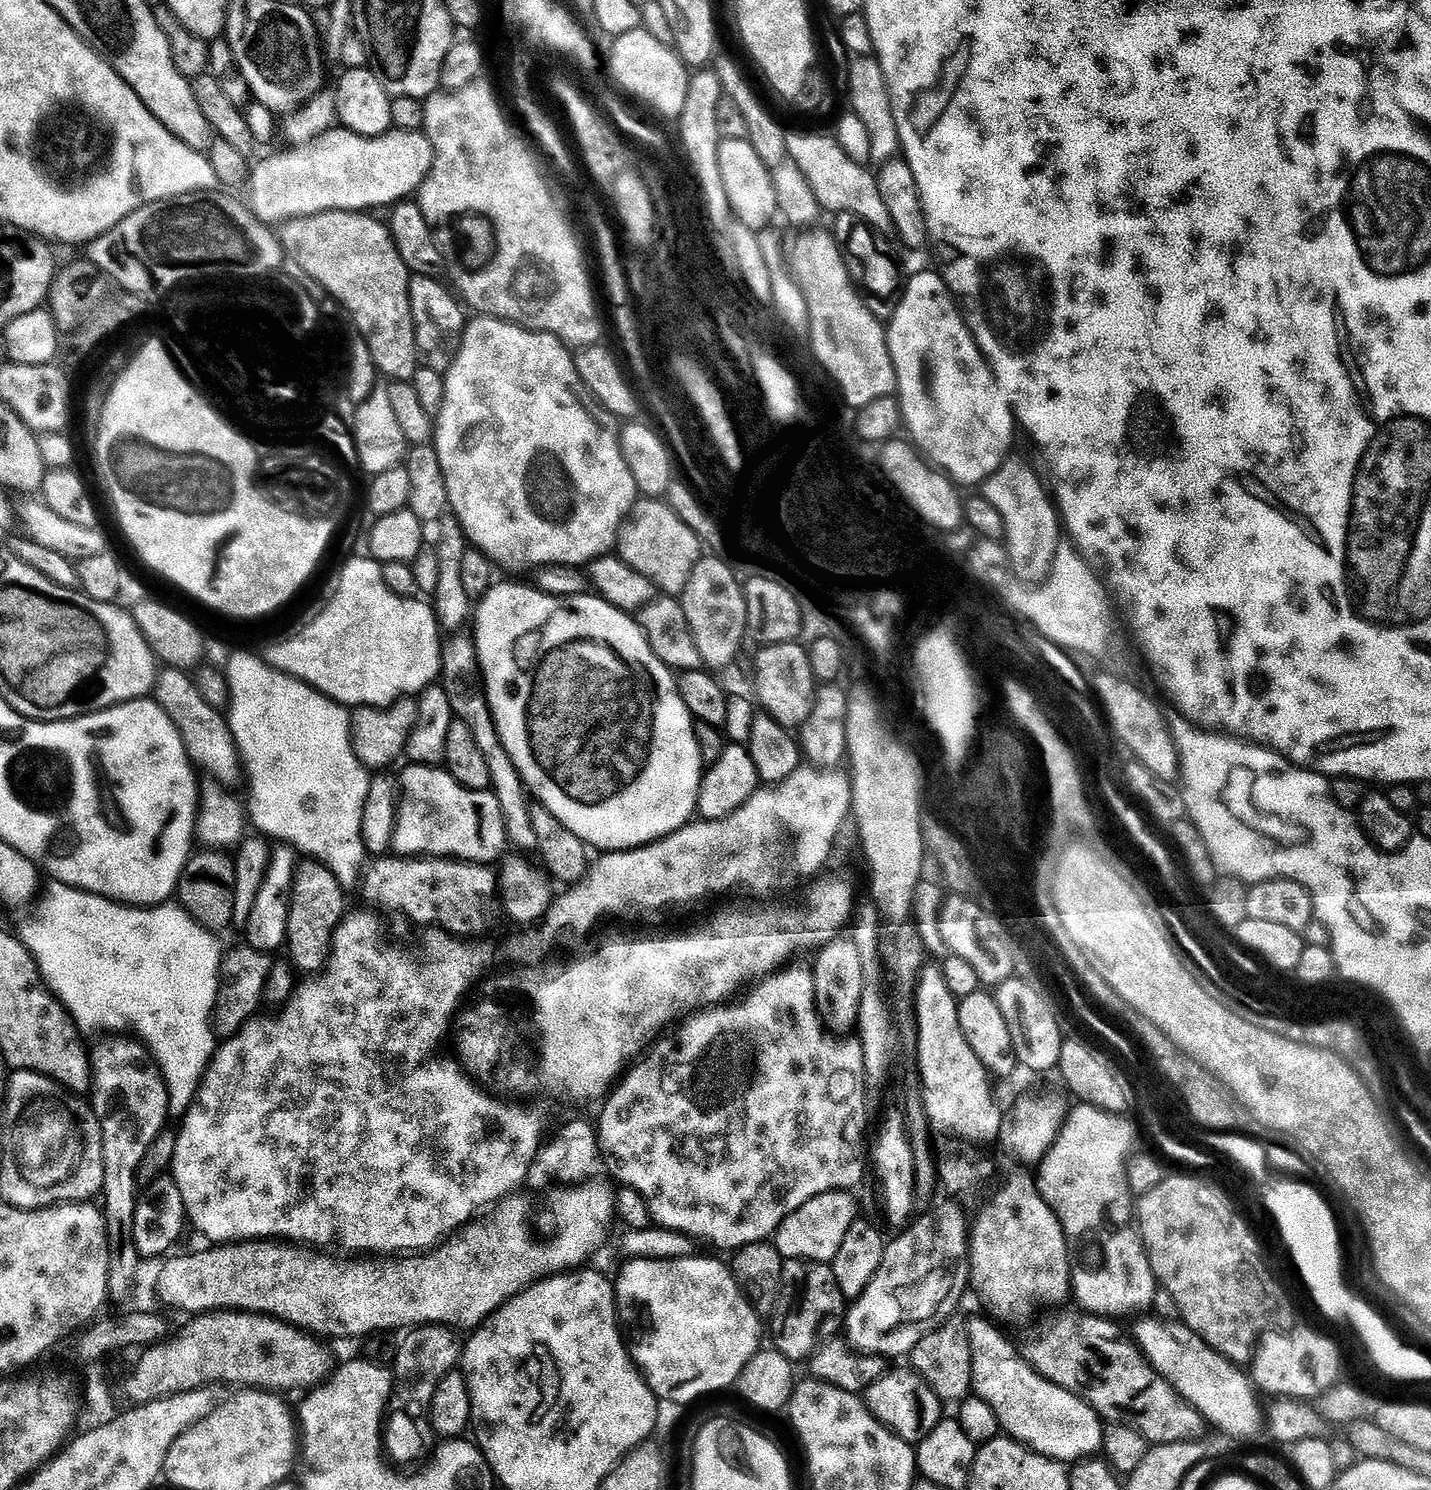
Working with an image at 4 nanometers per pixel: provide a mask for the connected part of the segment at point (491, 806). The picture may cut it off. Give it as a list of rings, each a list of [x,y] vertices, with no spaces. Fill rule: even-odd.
[[[409,763],[407,767],[398,776],[400,793],[391,851],[400,858],[451,858],[495,865],[510,843],[494,792],[464,788],[440,766]]]

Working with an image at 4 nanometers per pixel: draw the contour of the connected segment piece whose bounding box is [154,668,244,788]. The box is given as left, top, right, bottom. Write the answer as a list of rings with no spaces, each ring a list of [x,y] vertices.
[[[175,668],[163,669],[158,675],[154,696],[158,704],[166,710],[167,716],[176,724],[188,757],[199,770],[203,770],[221,787],[232,788],[244,776],[243,763],[237,750],[236,740],[227,723],[227,717],[217,708],[210,706],[200,692],[199,685],[187,671]]]

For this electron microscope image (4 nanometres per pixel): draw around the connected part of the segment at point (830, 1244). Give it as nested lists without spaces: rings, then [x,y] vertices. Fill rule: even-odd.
[[[851,1191],[827,1192],[810,1198],[794,1214],[790,1214],[780,1223],[774,1237],[774,1246],[785,1260],[816,1260],[819,1264],[831,1264],[838,1254],[838,1246],[846,1239],[850,1226],[858,1218],[856,1200]]]

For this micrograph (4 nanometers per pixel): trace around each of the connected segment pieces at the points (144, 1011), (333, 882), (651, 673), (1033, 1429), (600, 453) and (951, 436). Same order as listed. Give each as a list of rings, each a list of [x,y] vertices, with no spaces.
[[[52,882],[49,885],[48,893],[46,888],[44,898],[41,897],[42,906],[25,922],[23,932],[25,937],[36,936],[40,943],[35,945],[34,955],[46,987],[60,997],[76,1021],[76,1027],[85,1033],[100,1028],[133,1028],[137,1032],[133,1033],[160,1066],[168,1087],[169,1117],[183,1118],[192,1107],[204,1072],[218,1047],[212,1021],[220,989],[222,959],[217,933],[209,932],[176,902],[165,902],[155,905],[154,910],[147,910],[108,900],[81,888],[69,888],[67,884]]]
[[[305,859],[297,863],[295,870],[296,877],[292,882],[292,901],[288,915],[286,956],[301,973],[304,971],[308,972],[304,974],[319,974],[328,963],[336,928],[346,915],[346,907],[344,908],[346,890],[338,882],[338,878],[334,878],[331,870],[318,860]]]
[[[493,583],[474,608],[476,632],[474,639],[477,658],[480,659],[482,689],[488,698],[489,709],[496,723],[502,746],[513,760],[525,789],[539,804],[546,806],[566,830],[574,830],[589,849],[606,852],[628,852],[631,848],[642,848],[677,832],[693,819],[697,811],[696,799],[700,793],[700,781],[706,768],[706,760],[700,757],[700,740],[696,737],[697,725],[692,719],[686,702],[682,702],[677,677],[673,669],[661,662],[654,654],[646,634],[629,613],[607,604],[599,595],[547,596],[539,587],[527,588],[524,584]]]
[[[991,1319],[988,1320],[967,1321],[972,1351],[972,1392],[997,1415],[999,1427],[1013,1440],[1052,1460],[1079,1462],[1095,1457],[1103,1446],[1106,1424],[1102,1417],[1089,1406],[1083,1395],[1062,1390],[1062,1386],[1039,1376],[1023,1355],[1016,1356],[1015,1346],[995,1328],[997,1325]]]
[[[477,315],[472,319],[467,321],[456,361],[443,373],[446,398],[442,402],[442,410],[434,420],[434,443],[438,450],[438,462],[442,462],[442,474],[446,478],[448,507],[460,520],[467,543],[487,554],[493,565],[500,567],[501,564],[512,572],[524,572],[527,568],[543,570],[560,565],[587,566],[601,556],[609,555],[616,543],[620,525],[638,499],[634,474],[630,474],[620,450],[621,425],[611,413],[605,411],[579,377],[573,353],[563,340],[542,332],[531,332],[529,328],[521,328],[507,320],[495,320],[493,316]]]
[[[939,271],[918,273],[909,284],[903,285],[899,300],[900,305],[892,321],[887,321],[886,335],[890,358],[896,371],[895,395],[900,396],[898,412],[900,408],[904,424],[912,435],[911,443],[957,485],[983,485],[989,476],[1000,469],[1009,455],[1012,431],[1018,428],[1008,396],[998,386],[991,366],[980,353],[976,338],[964,321],[964,313],[960,311]]]

